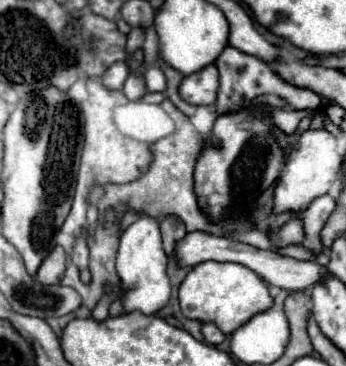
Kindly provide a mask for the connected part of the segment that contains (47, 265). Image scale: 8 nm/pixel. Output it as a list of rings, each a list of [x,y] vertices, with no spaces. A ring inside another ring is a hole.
[[[56,246],[40,264],[38,272],[36,272],[36,280],[40,280],[40,284],[60,284],[64,270],[66,270],[66,252],[62,246]]]

